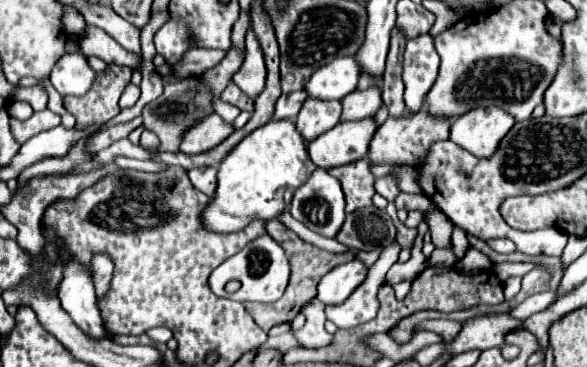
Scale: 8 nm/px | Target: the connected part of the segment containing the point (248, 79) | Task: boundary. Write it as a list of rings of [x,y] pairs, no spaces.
[[[253,31],[247,33],[247,55],[241,65],[241,69],[233,75],[233,83],[251,99],[255,99],[265,89],[265,57],[261,51],[261,45]]]

